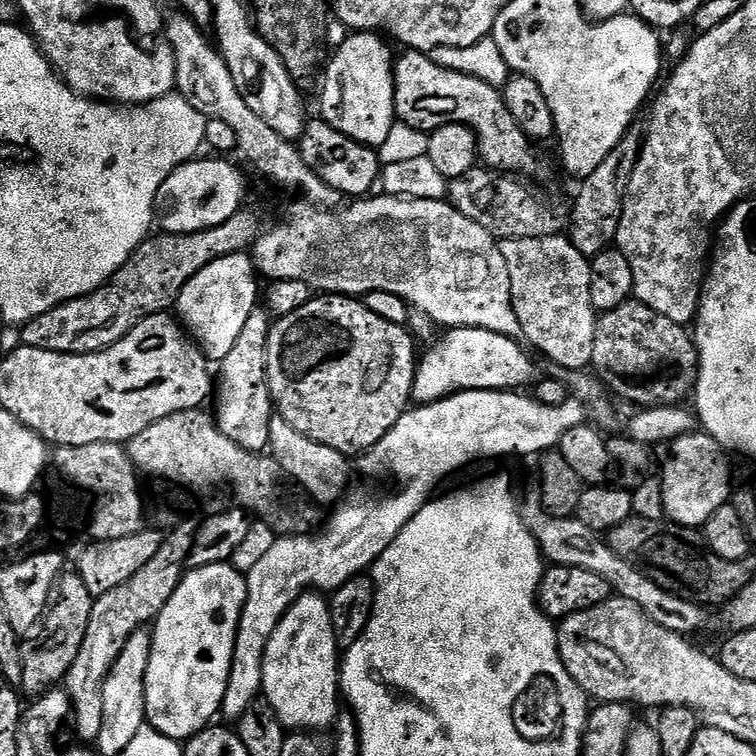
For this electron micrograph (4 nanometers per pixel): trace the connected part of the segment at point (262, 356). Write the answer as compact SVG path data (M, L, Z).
M257 308L253 311L246 320L246 325L240 332L238 340L231 347L230 354L227 354L224 360L219 361L218 383L214 388L216 425L220 427L222 434L226 434L226 438L230 438L230 442L238 442L238 446L251 452L263 453L272 439L273 421L268 420L269 401L267 399L257 402L256 413L253 416L240 412L240 404L246 403L248 396L271 397L272 385L268 371L268 340L271 325L271 317L265 309Z

